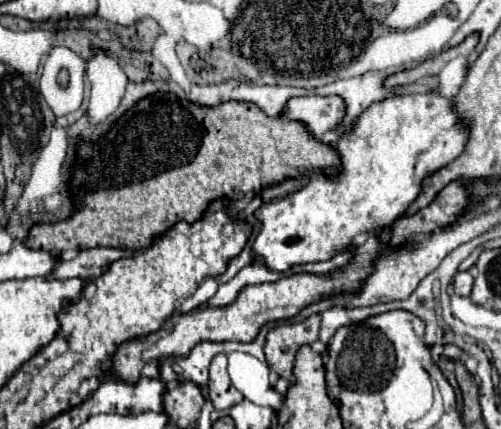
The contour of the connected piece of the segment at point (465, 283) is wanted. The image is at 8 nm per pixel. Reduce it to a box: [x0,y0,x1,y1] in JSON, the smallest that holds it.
[452,271,472,297]

